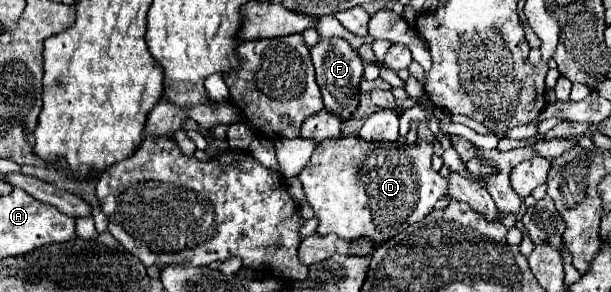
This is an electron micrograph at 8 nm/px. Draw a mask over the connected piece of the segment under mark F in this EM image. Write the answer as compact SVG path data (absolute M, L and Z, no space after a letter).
M323 38L317 46L311 48L311 58L317 72L317 84L323 94L325 110L339 116L341 120L351 118L351 114L359 106L359 84L363 80L363 60L351 48L351 44L343 38Z

